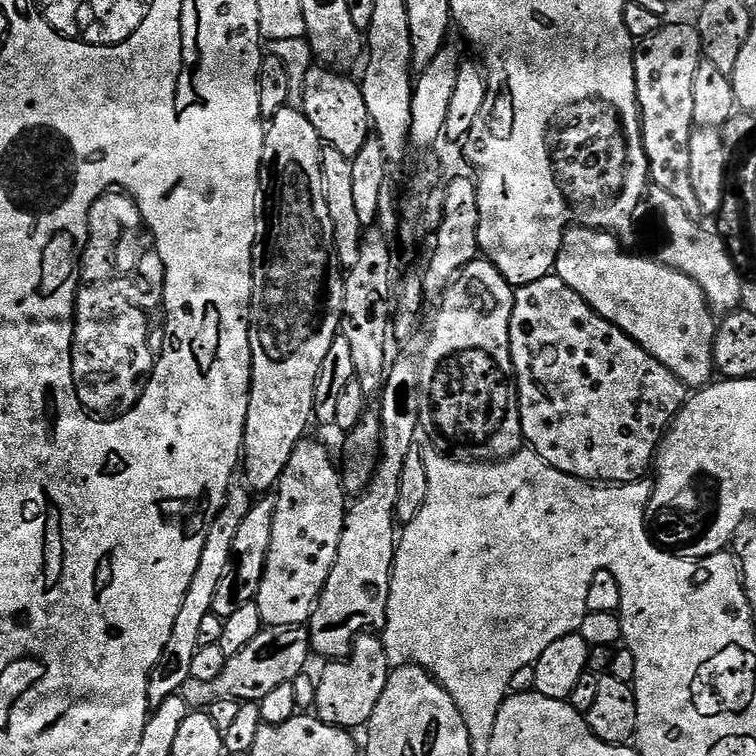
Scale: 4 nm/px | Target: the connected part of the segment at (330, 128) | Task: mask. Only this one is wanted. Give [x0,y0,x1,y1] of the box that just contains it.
[301,66,373,158]

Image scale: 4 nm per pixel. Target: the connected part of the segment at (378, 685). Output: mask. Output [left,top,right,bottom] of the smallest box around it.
[315,634,390,729]

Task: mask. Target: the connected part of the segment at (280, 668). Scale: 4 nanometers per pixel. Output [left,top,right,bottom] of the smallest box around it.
[182,626,313,710]

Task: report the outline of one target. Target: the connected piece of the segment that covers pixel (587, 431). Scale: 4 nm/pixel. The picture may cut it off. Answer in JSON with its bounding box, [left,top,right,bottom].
[510,274,690,486]

